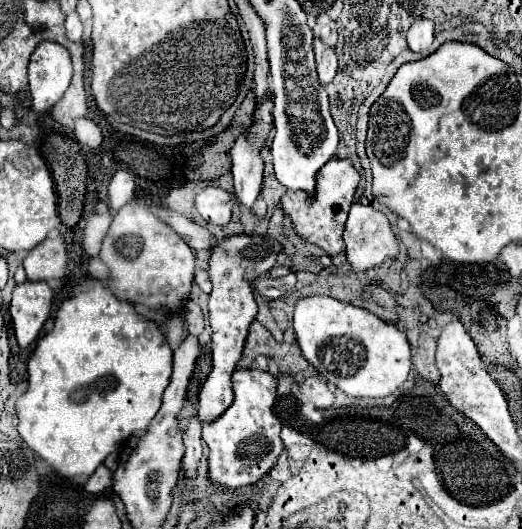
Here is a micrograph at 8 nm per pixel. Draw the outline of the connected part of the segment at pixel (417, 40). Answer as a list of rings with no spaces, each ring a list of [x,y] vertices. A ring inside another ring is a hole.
[[[423,19],[423,21],[413,23],[413,27],[407,33],[407,43],[409,43],[411,51],[415,51],[415,53],[427,51],[429,45],[433,43],[433,21]]]

